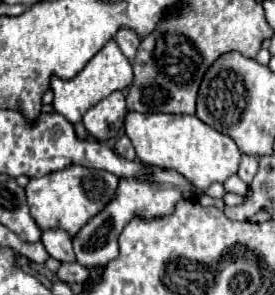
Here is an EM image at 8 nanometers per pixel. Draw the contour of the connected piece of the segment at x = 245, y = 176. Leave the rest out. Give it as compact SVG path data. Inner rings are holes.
M243 156L241 158L241 164L239 164L239 178L245 182L245 184L251 184L253 176L257 174L257 156Z

